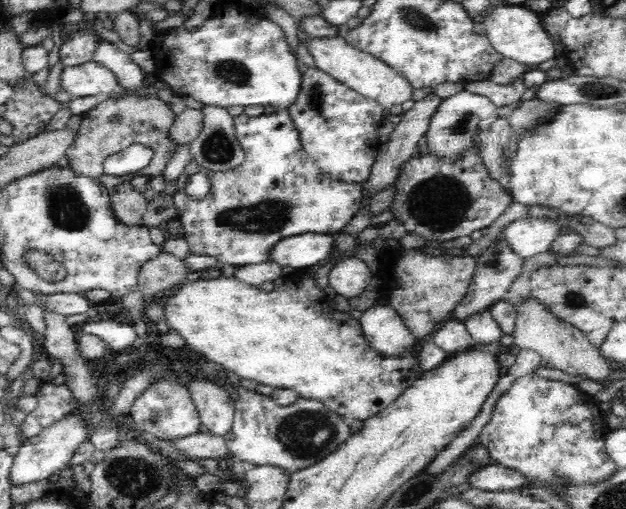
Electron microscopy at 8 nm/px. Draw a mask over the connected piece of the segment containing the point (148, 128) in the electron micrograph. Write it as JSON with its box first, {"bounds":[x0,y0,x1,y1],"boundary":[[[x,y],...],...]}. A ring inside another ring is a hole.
{"bounds":[65,95,177,193],"boundary":[[[112,95],[110,98],[100,98],[93,109],[88,110],[82,118],[78,136],[74,144],[65,153],[69,165],[78,174],[86,174],[90,178],[96,178],[102,182],[111,193],[125,180],[130,181],[136,176],[162,175],[166,163],[172,157],[177,145],[170,138],[171,125],[175,123],[177,115],[172,112],[169,103],[165,103],[158,97],[146,97],[146,95]],[[134,144],[145,145],[153,151],[150,163],[134,173],[126,175],[108,175],[104,172],[104,160],[110,155],[120,153],[123,149]]]}

